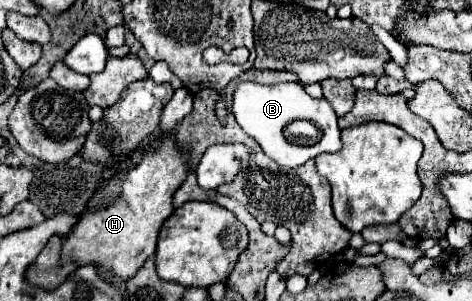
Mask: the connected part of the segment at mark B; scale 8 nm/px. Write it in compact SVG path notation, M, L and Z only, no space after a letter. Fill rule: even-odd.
M237 83L233 91L231 111L239 127L243 127L243 131L259 143L263 153L277 161L281 167L299 167L325 151L335 153L341 149L339 125L333 107L325 99L313 99L311 95L307 95L301 83ZM297 121L307 123L307 133L295 131Z

